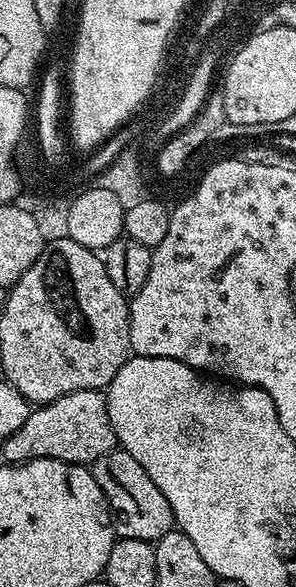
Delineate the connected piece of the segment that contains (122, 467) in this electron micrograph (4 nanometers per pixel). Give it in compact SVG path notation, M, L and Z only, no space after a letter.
M114 449L92 463L91 470L99 489L103 489L113 516L113 529L117 539L138 539L156 544L167 532L174 530L173 510L159 485L147 477L147 469L128 455L124 449Z

